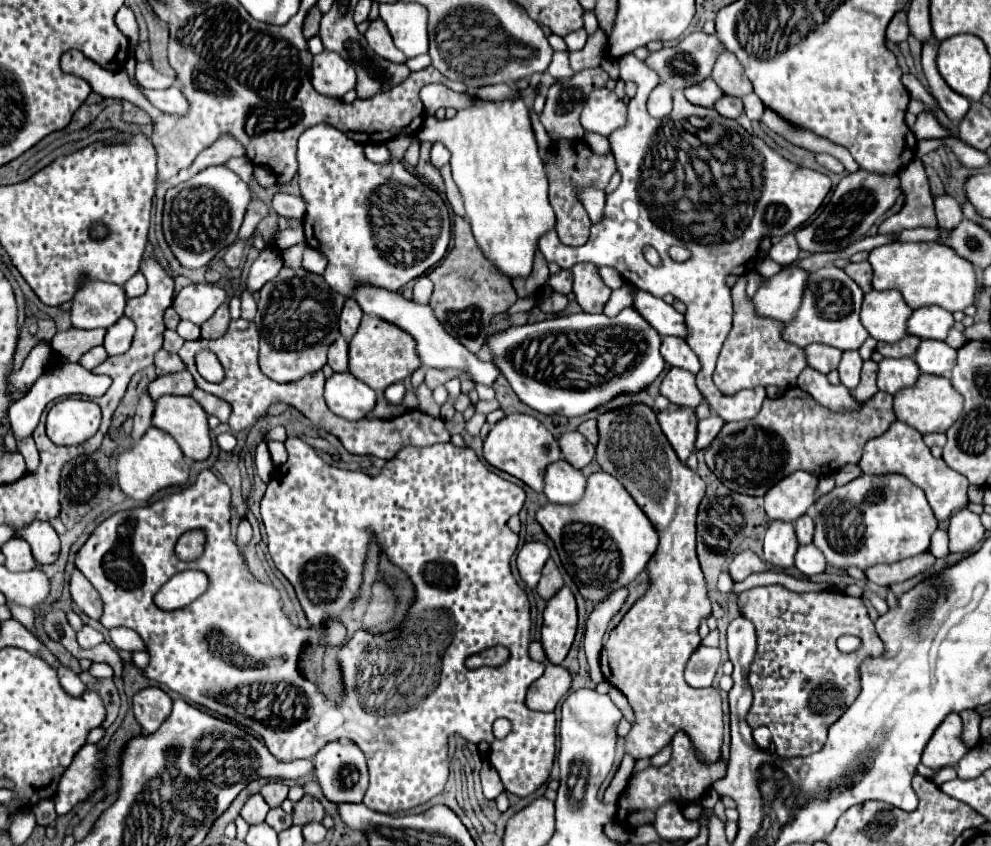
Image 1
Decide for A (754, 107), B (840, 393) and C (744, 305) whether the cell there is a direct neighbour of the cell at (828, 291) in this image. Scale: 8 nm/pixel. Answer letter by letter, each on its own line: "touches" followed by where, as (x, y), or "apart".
A: apart
B: apart
C: touches (788, 340)

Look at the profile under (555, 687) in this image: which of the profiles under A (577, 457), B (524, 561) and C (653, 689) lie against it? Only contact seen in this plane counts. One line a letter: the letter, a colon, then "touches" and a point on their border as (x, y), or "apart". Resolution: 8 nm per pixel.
A: apart
B: apart
C: apart

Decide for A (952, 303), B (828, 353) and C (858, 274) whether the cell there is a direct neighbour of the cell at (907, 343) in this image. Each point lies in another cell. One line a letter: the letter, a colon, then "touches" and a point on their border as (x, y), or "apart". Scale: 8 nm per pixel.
A: apart
B: apart
C: apart

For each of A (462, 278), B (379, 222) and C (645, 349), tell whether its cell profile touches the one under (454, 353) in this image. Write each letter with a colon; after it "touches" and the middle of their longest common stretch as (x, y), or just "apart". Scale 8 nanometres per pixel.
A: touches (448, 332)
B: touches (374, 286)
C: touches (495, 366)

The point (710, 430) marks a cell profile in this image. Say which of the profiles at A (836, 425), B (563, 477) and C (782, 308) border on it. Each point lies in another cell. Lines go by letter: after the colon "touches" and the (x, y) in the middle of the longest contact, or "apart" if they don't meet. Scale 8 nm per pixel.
A: touches (716, 436)
B: apart
C: apart

